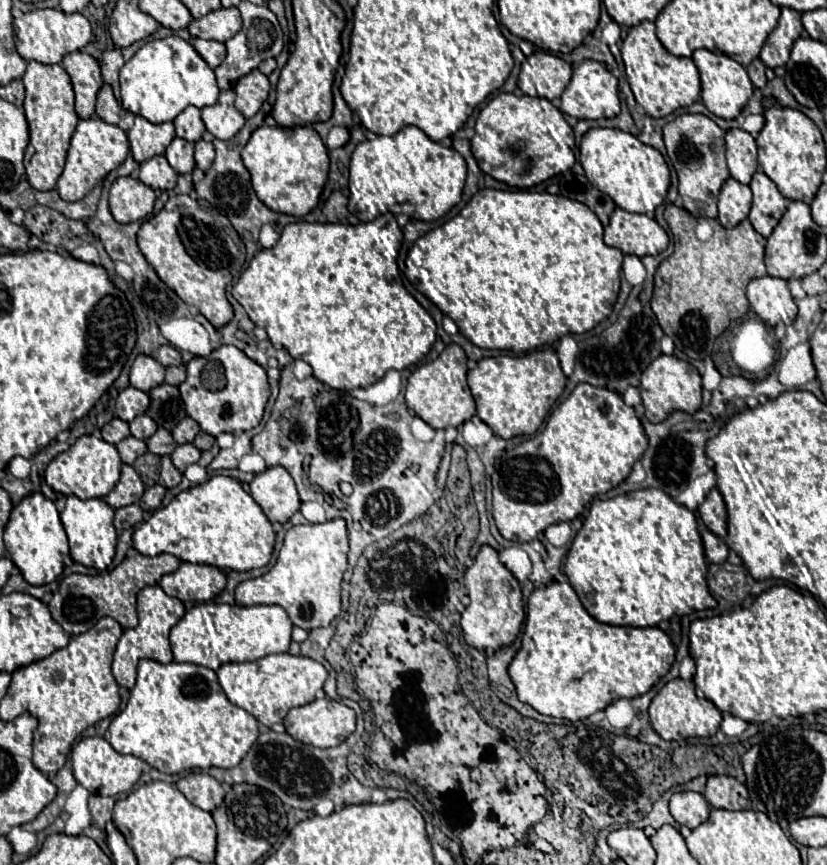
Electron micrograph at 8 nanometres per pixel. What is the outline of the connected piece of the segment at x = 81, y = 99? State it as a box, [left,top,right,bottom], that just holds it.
[62,51,104,119]

